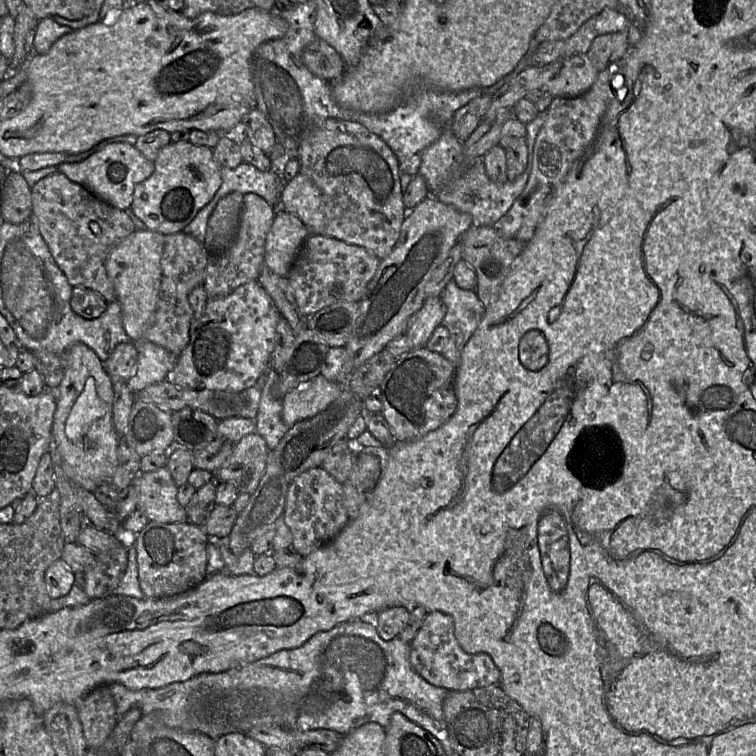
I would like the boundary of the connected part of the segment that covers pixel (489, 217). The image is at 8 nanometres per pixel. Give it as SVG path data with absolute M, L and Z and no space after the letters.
M547 110L539 112L534 120L526 124L528 149L526 168L515 180L507 180L503 184L496 184L489 179L480 160L464 165L463 142L457 139L450 127L445 128L434 143L421 151L422 163L418 174L425 179L429 195L461 212L470 214L473 220L472 226L495 226L511 209L528 182L533 165L534 144L546 119Z

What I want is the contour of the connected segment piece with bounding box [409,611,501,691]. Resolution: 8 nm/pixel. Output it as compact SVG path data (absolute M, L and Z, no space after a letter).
M441 611L428 612L422 626L410 643L409 660L412 668L432 685L449 691L466 691L499 685L501 672L486 653L465 652L456 639L453 618Z

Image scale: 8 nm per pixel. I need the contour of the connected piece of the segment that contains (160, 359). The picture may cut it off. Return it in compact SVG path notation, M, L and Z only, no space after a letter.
M144 338L133 343L136 344L138 352L137 370L127 383L137 393L166 380L174 370L178 356Z

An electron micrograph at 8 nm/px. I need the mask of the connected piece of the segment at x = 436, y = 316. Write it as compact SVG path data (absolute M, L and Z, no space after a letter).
M440 296L427 297L423 306L413 315L405 335L412 349L424 347L436 327L442 324L446 307Z

